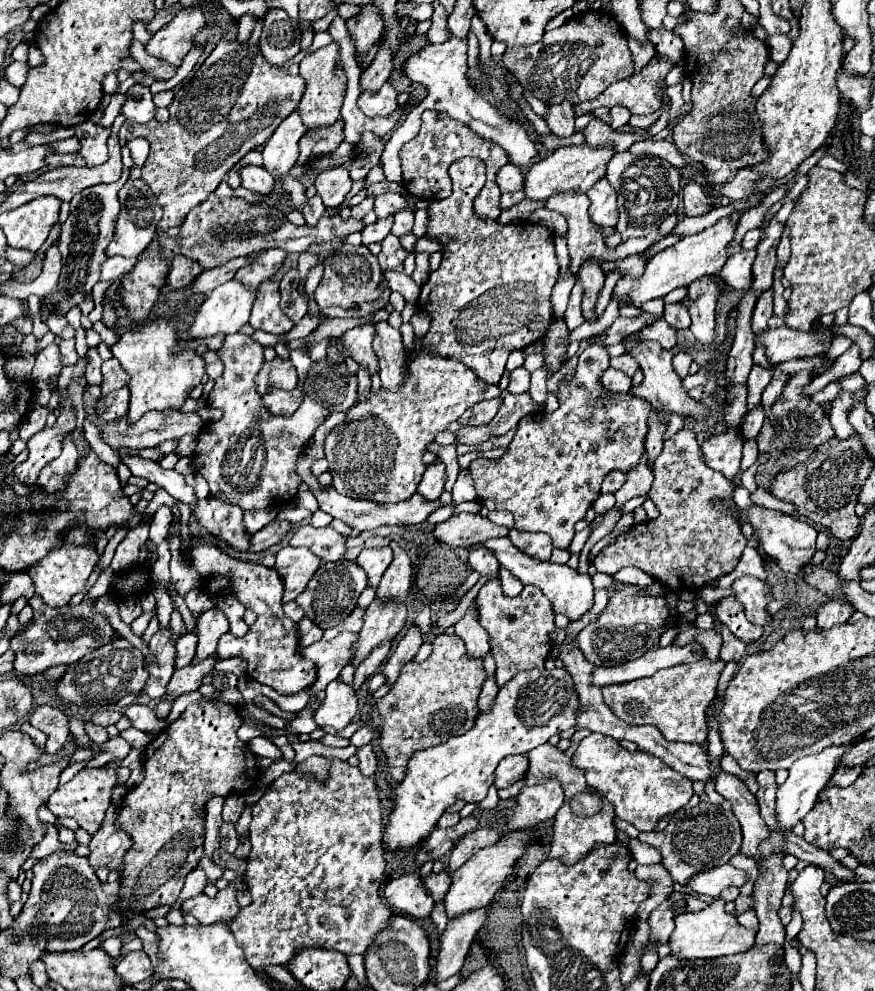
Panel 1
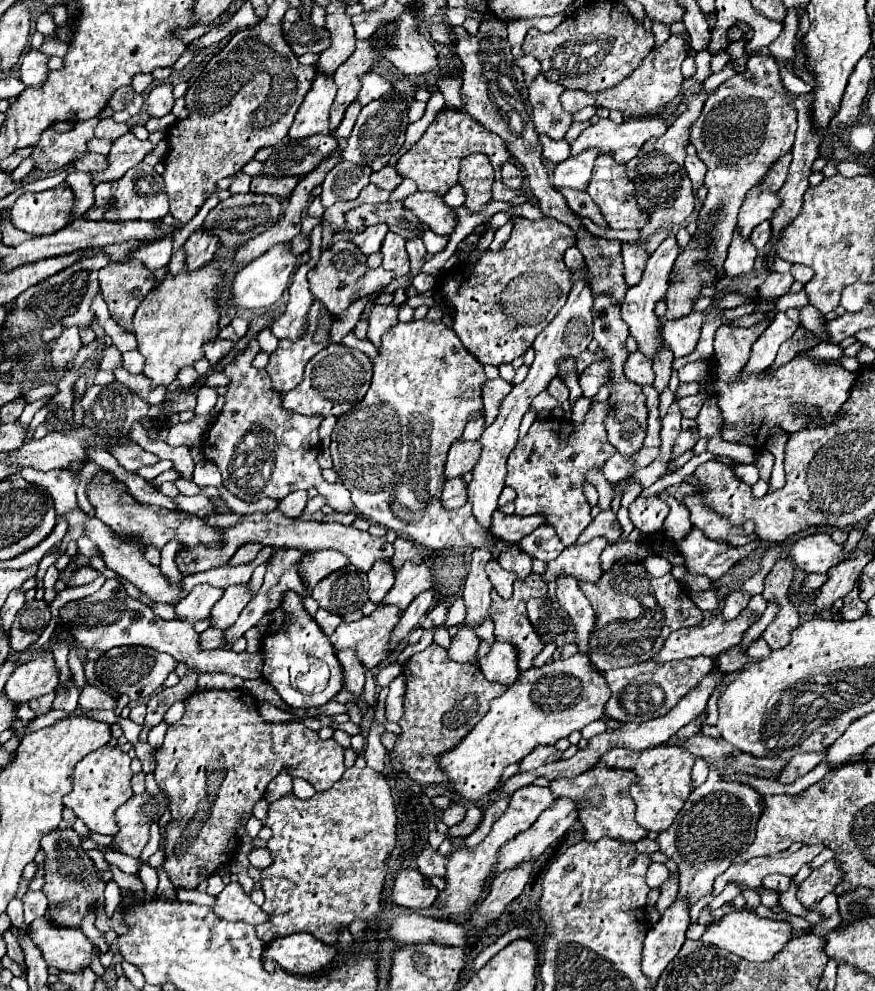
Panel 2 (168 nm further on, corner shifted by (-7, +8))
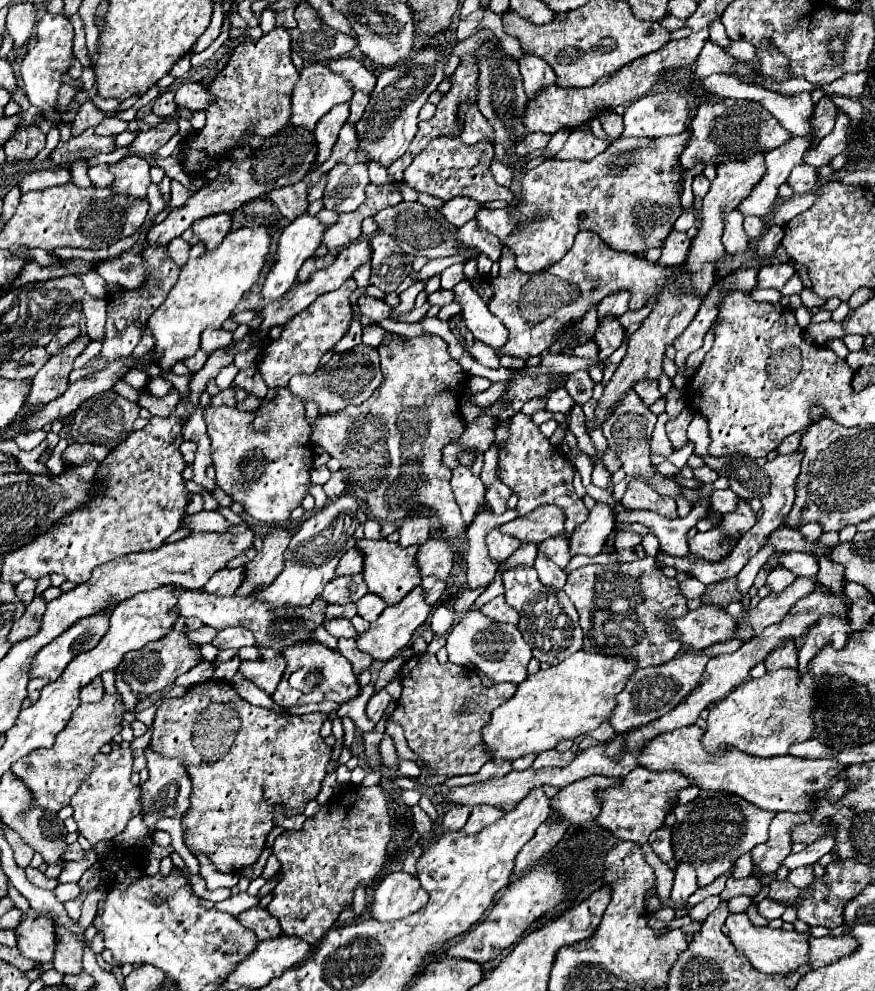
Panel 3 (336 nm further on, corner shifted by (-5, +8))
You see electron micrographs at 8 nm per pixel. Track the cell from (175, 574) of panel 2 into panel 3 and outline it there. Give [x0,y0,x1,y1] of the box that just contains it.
[181,511,230,533]

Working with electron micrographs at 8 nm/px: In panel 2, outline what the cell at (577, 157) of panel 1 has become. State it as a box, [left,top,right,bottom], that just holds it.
[570,117,668,163]

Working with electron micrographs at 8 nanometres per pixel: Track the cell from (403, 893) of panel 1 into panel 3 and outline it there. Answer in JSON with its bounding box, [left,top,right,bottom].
[370,871,428,921]

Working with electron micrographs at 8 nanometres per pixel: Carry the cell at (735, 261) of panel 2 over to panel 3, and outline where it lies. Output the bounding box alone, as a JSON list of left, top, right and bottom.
[722,209,748,255]

